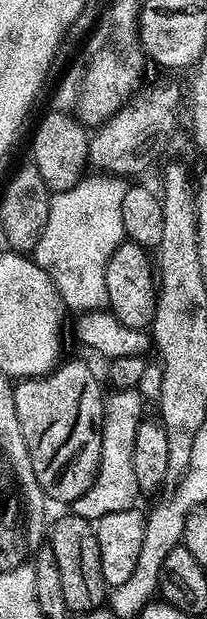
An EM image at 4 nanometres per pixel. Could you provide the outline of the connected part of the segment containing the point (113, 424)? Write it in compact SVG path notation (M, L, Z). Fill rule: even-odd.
M137 388L119 389L105 398L102 414L102 458L93 483L72 503L72 512L84 520L96 523L104 515L133 509L139 504L136 470L132 468L132 446L136 444L136 427L144 420L142 397Z

